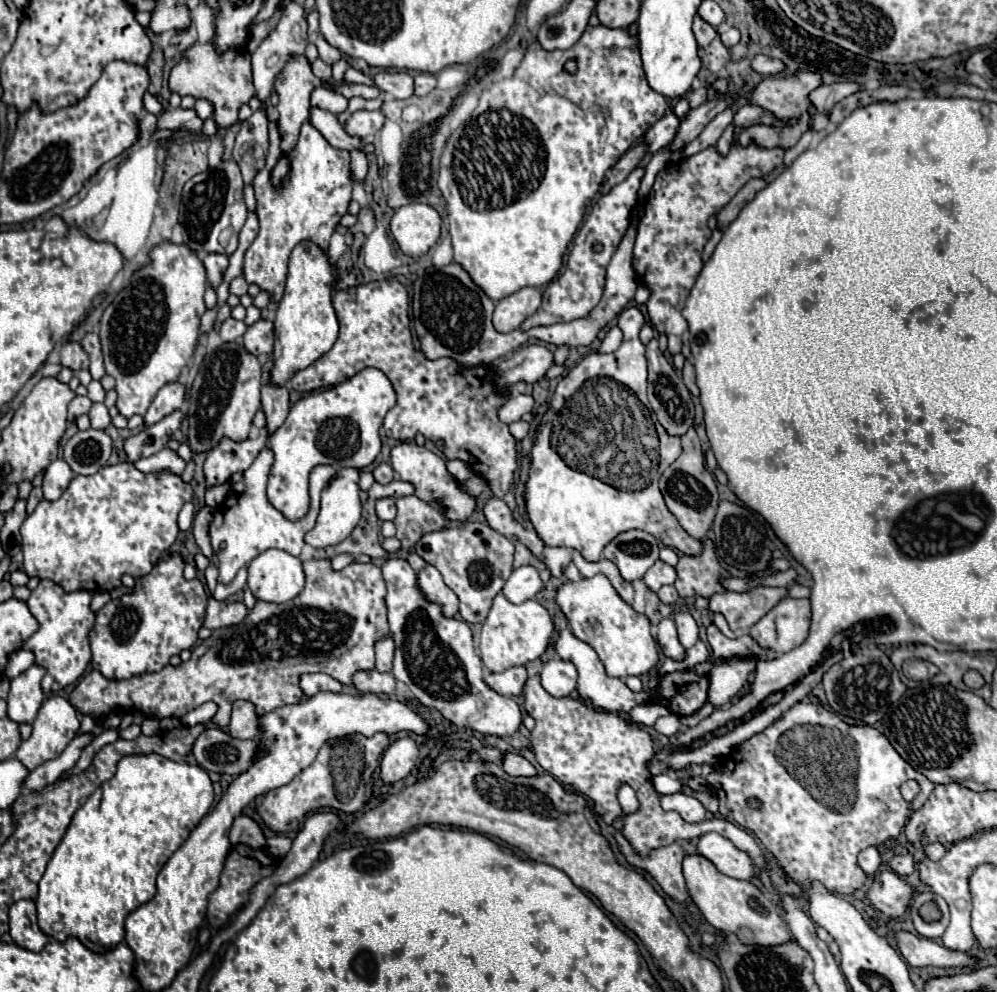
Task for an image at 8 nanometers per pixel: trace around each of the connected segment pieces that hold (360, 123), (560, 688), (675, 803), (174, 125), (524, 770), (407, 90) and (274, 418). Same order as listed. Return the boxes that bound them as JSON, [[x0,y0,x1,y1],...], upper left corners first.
[[345,111,385,139],[541,659,577,697],[661,793,705,823],[157,107,203,133],[501,751,537,777],[375,71,413,99],[261,357,289,433]]

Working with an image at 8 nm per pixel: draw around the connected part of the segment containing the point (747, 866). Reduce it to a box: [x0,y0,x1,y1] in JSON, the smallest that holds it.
[697,833,755,879]

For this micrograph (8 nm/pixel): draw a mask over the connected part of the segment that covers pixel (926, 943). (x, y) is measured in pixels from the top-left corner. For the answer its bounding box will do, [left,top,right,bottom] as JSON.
[899,933,979,967]

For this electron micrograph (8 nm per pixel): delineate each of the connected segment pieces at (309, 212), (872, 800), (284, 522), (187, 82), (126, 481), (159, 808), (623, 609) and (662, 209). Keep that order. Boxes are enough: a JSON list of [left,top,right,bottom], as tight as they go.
[[243,121,353,303],[707,709,935,895],[209,447,335,585],[169,41,253,128],[21,463,193,591],[35,755,213,953],[557,575,659,677],[633,127,785,355]]

